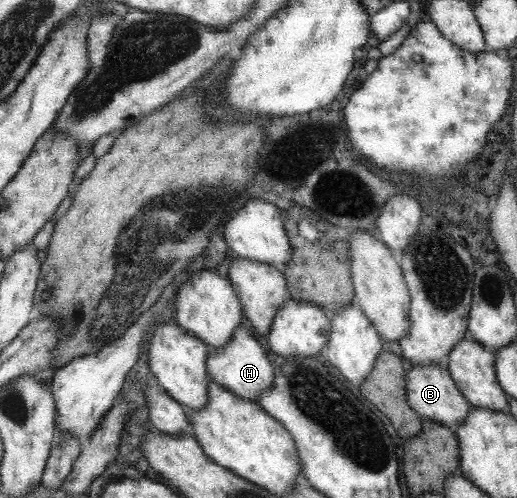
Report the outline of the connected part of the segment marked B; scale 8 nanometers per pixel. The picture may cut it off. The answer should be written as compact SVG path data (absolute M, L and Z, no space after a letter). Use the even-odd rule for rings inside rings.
M435 363L422 365L407 365L404 373L405 388L407 389L408 405L419 417L436 421L449 429L456 429L461 421L467 419L470 405L464 401L464 396L458 387L454 387L448 373Z

